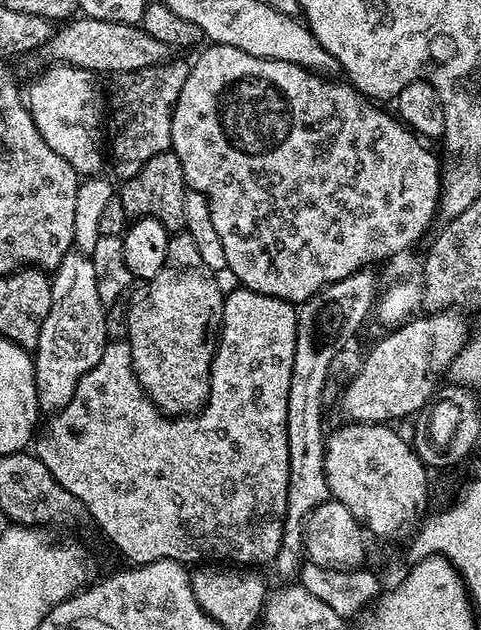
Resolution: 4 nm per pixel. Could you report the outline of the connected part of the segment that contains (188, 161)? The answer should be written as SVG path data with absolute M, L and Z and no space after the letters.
M215 43L206 48L197 60L192 60L187 81L183 81L183 89L171 117L171 149L175 157L179 157L179 165L183 165L186 184L192 190L203 193L211 209L215 233L219 233L223 253L227 257L228 274L233 274L240 286L267 297L286 299L288 303L300 305L327 285L343 281L343 277L351 277L351 273L377 265L373 263L407 250L424 233L429 218L436 216L439 211L443 167L440 162L437 164L436 157L424 147L425 143L396 114L388 115L381 108L384 106L366 99L348 82L333 83L337 81L322 77L291 61L253 57L235 45L223 43Z

